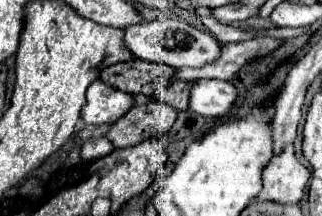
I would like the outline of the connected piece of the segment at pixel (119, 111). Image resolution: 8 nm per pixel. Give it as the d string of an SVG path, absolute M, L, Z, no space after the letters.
M95 81L87 89L87 105L81 111L81 117L87 125L113 125L135 105L133 95L117 91L103 81Z

